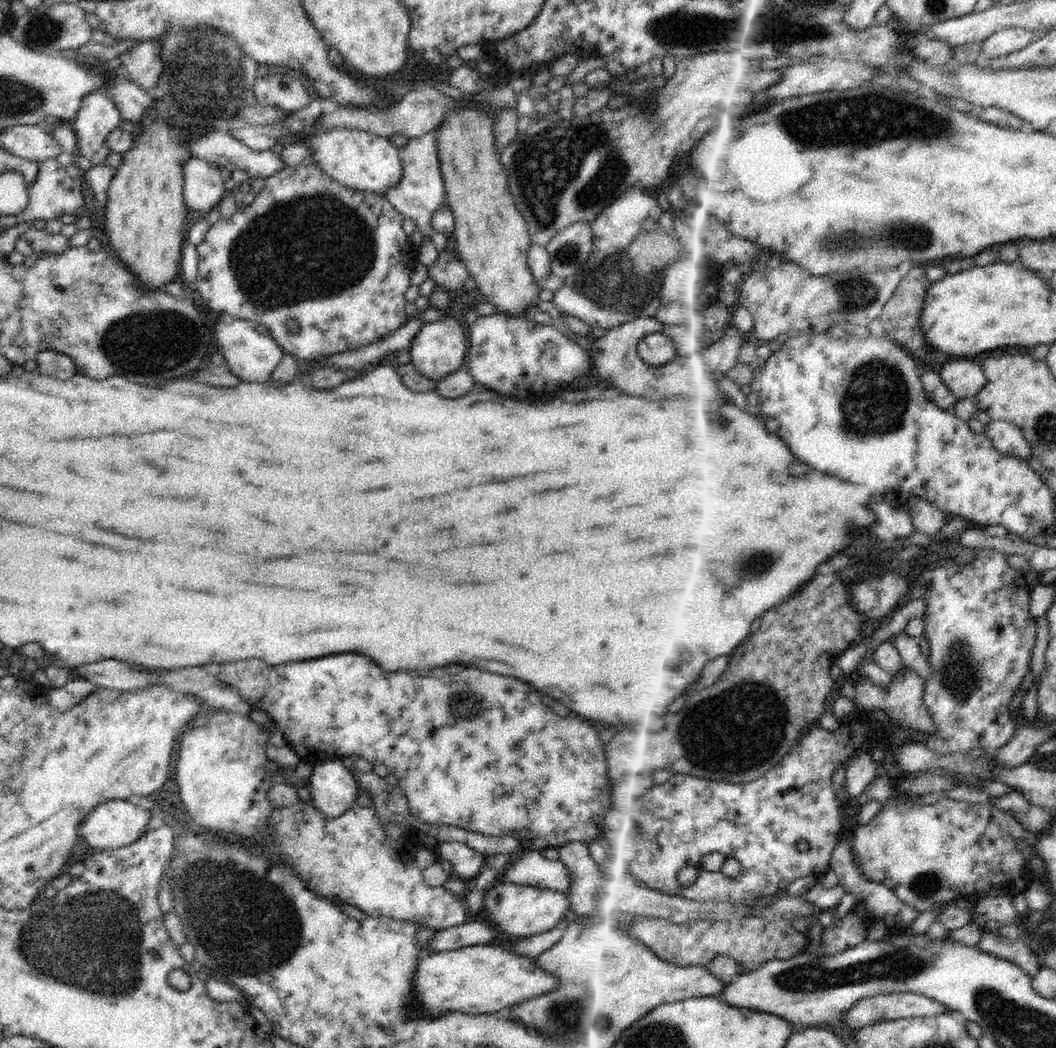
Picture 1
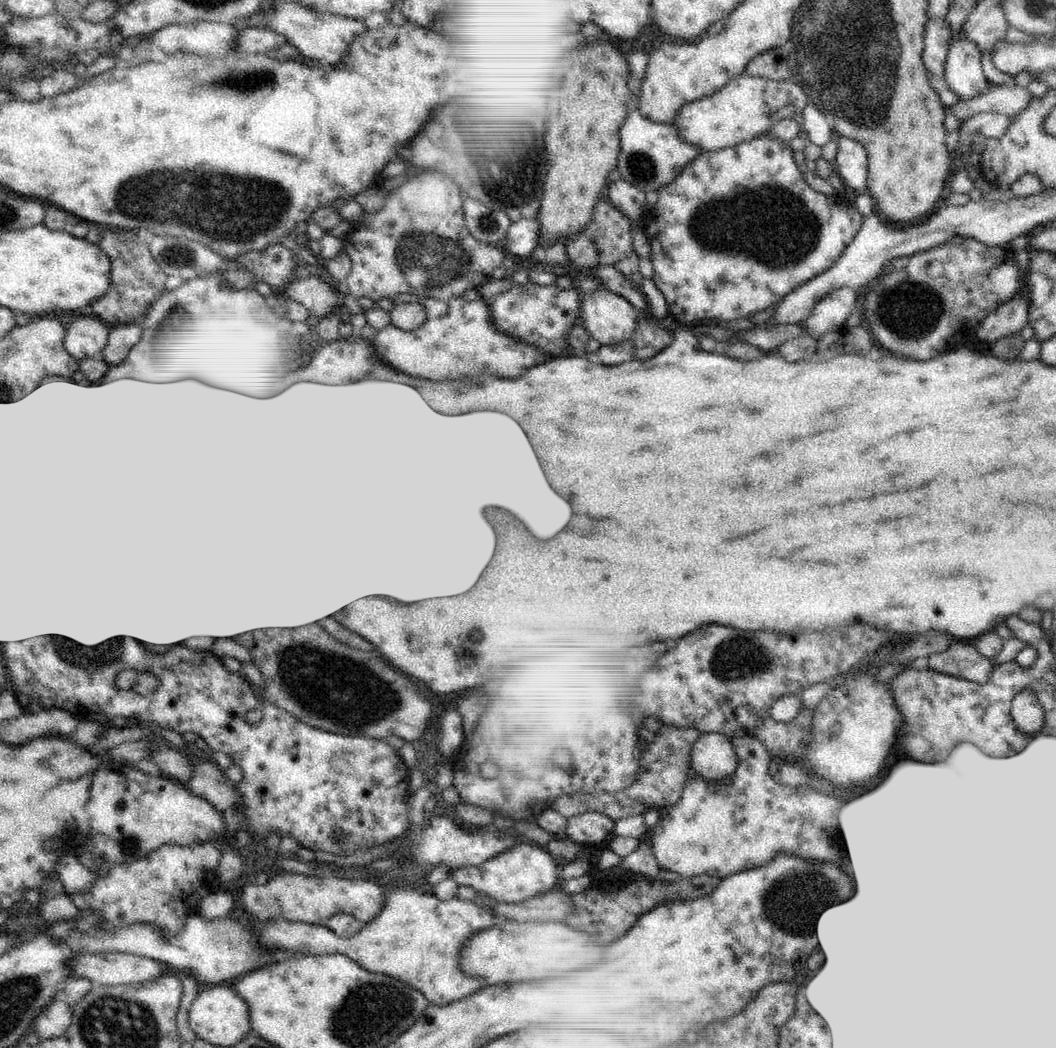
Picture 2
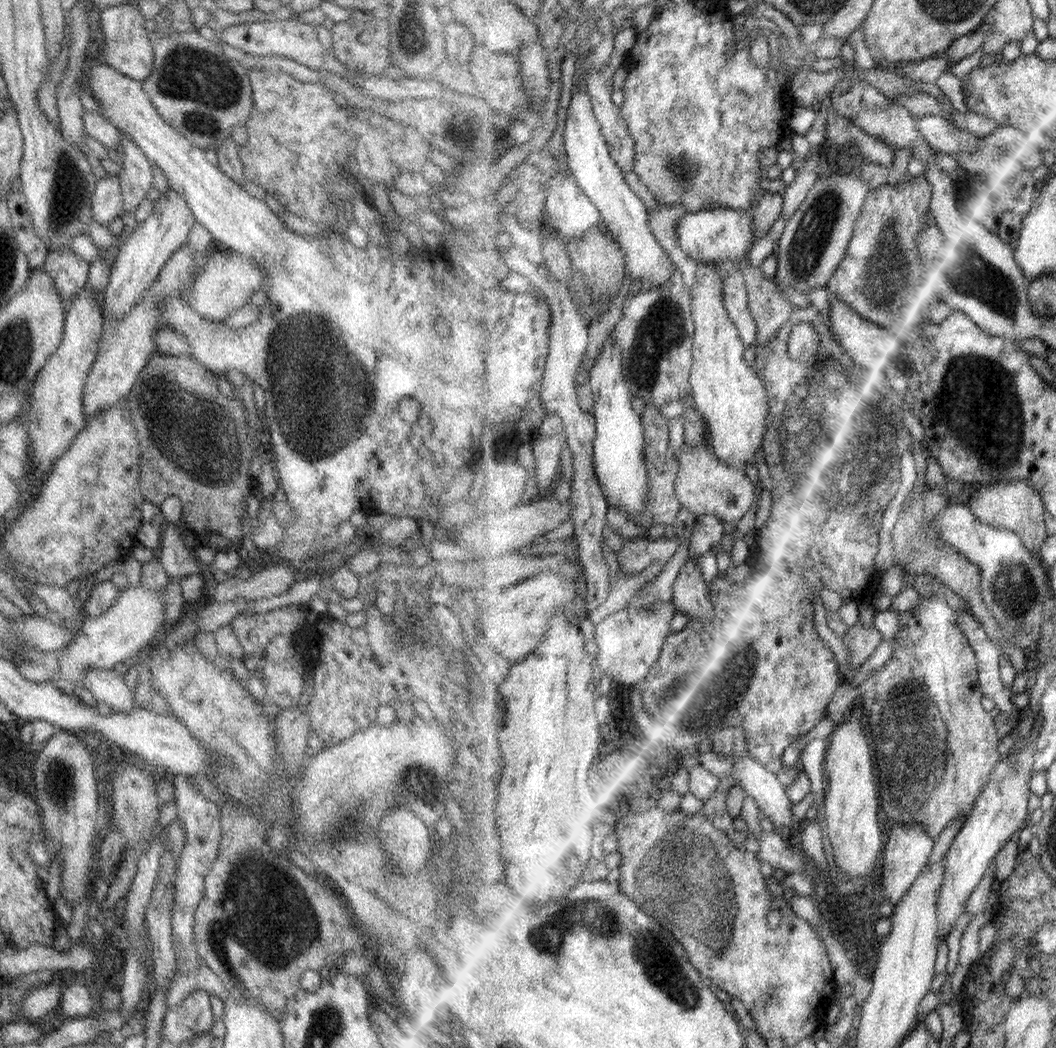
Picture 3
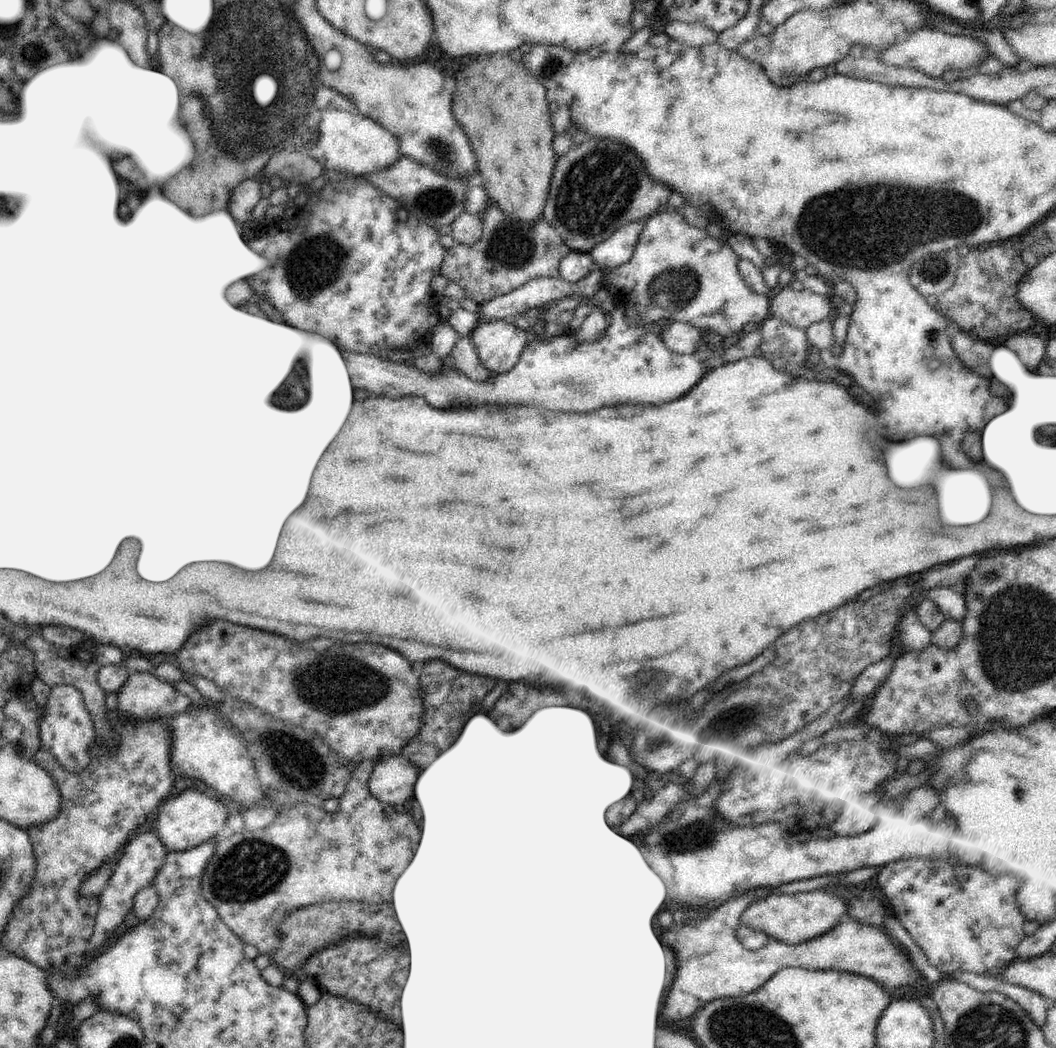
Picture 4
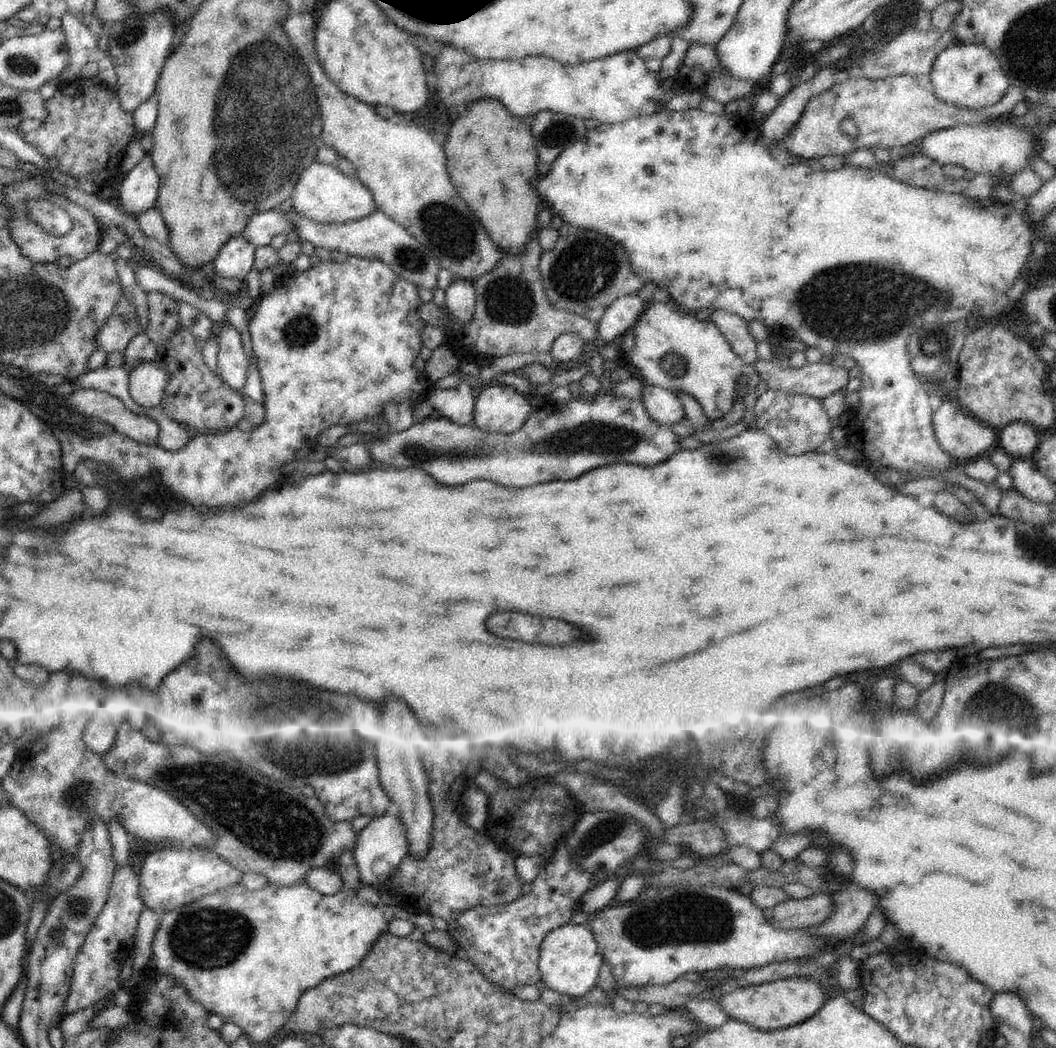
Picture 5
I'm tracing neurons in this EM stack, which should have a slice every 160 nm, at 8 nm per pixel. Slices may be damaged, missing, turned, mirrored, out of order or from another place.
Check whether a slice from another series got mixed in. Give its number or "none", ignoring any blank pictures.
3

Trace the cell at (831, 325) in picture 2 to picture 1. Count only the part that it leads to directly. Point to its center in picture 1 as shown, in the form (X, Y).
(251, 357)

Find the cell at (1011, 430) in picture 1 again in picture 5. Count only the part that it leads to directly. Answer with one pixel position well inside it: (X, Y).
(1025, 478)

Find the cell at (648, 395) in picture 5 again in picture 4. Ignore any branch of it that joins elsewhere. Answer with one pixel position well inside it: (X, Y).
(682, 338)

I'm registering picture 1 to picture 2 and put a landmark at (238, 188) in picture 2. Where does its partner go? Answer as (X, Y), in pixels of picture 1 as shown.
(810, 232)

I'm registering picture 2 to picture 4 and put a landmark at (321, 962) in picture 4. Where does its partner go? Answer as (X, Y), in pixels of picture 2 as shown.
(785, 940)

